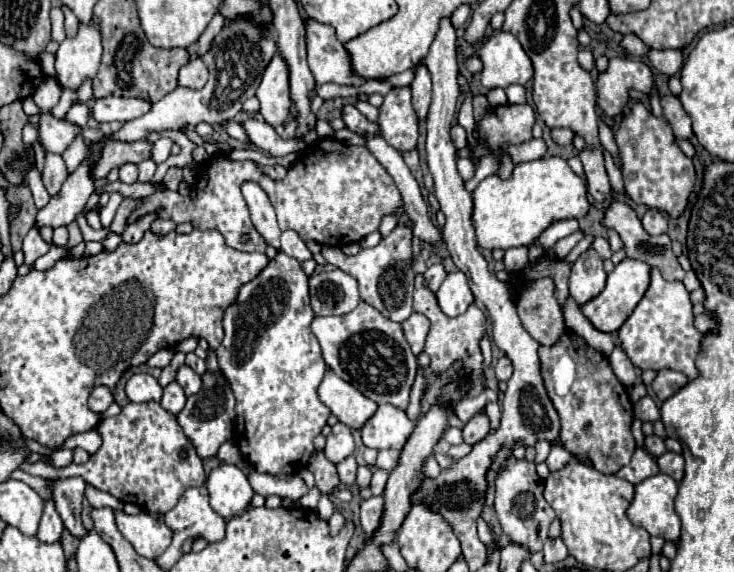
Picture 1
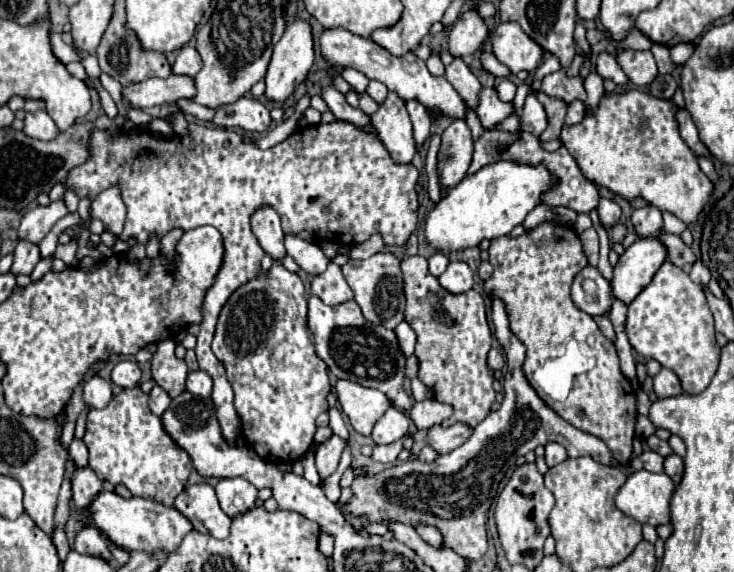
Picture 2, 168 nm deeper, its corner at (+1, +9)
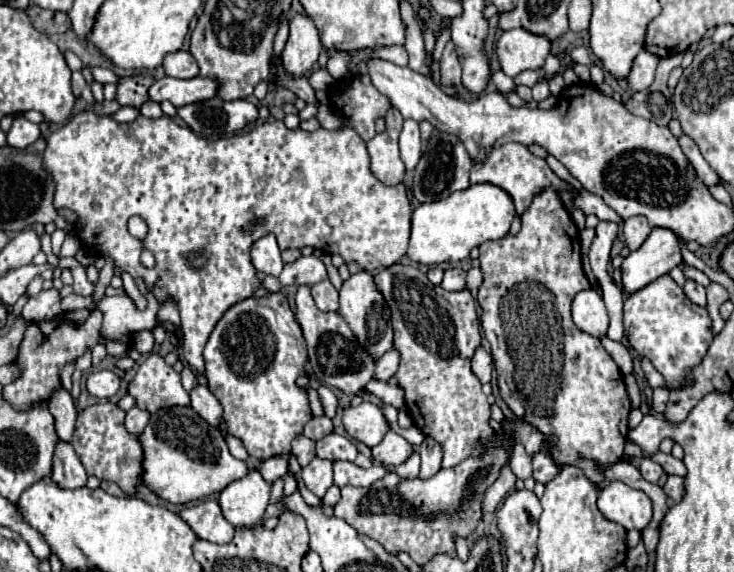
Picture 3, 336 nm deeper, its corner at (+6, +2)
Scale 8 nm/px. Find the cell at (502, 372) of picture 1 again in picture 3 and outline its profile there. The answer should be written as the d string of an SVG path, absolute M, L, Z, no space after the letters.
M479 348L471 360L471 366L473 366L473 372L475 376L485 384L485 382L491 382L491 374L493 374L493 358L489 352L485 352L483 348Z

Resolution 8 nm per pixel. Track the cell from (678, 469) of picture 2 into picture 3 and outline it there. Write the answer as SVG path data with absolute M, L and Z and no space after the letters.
M667 476L663 490L673 502L679 502L683 496L683 478L681 476Z

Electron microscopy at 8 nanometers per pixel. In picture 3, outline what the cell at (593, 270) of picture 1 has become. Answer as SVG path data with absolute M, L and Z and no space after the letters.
M595 288L577 292L577 296L573 298L571 316L579 330L583 330L595 338L603 338L607 334L609 316L607 316L601 292L597 292Z

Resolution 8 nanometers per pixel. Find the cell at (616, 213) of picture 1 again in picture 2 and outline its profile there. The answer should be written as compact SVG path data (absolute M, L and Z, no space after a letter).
M660 233L660 239L664 241L666 249L668 249L668 261L672 261L678 267L684 267L686 263L692 265L696 261L696 255L692 253L692 249L688 245L684 245L684 241L672 233Z

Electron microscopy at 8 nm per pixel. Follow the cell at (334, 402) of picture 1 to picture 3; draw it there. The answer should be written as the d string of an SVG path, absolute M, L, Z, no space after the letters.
M363 400L359 406L347 406L343 410L343 426L351 438L369 448L379 444L389 428L381 408L369 400Z

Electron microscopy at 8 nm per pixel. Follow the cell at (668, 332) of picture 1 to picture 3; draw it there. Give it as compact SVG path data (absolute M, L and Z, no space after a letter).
M669 274L653 280L643 290L627 296L623 320L625 320L625 336L631 350L641 358L651 360L651 364L665 378L669 390L679 390L687 386L687 384L673 384L673 380L681 382L693 366L699 366L713 340L711 318L707 310L693 304L685 296L683 288L677 286Z

